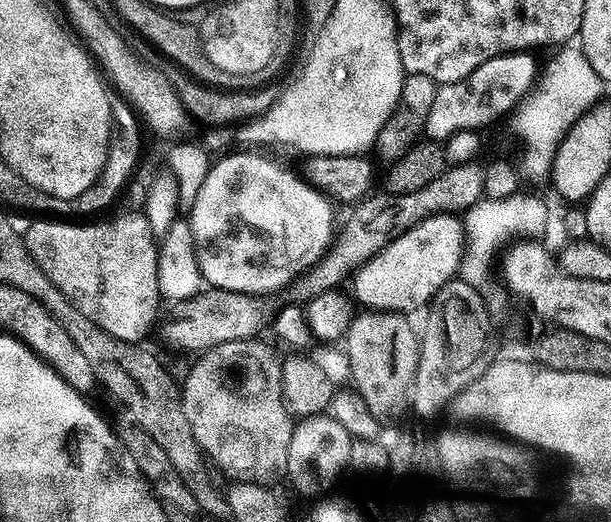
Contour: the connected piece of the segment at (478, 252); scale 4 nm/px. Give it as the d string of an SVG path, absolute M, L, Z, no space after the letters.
M519 192L508 198L483 198L473 204L462 218L465 230L465 250L462 252L459 279L481 292L492 284L492 268L500 248L514 240L538 240L548 226L550 214L543 200Z

